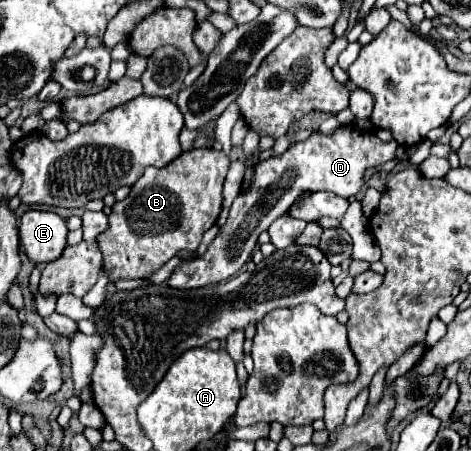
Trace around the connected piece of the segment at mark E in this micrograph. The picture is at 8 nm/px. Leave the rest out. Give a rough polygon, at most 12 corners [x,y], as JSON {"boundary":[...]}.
{"boundary":[[27,211],[19,237],[27,257],[51,263],[67,247],[67,223]]}

